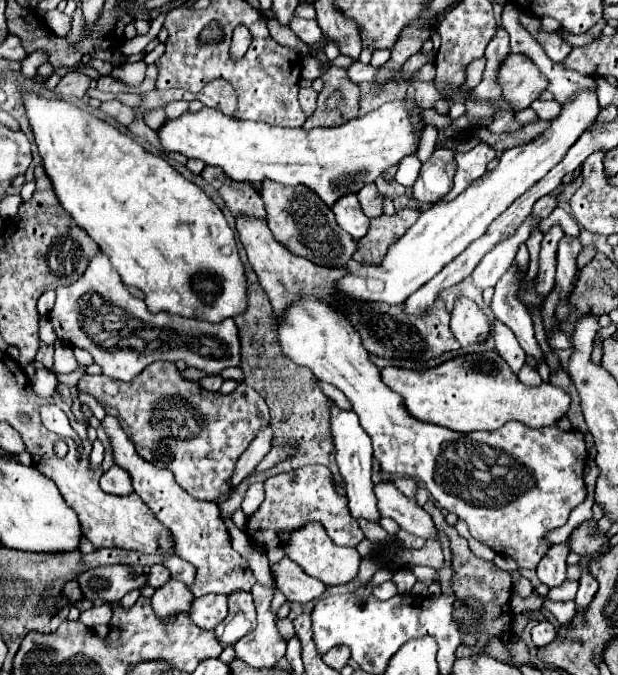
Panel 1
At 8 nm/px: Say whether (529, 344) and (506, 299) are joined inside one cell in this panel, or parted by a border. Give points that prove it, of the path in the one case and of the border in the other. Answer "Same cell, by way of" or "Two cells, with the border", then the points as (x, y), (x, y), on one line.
Same cell, by way of (520, 320)

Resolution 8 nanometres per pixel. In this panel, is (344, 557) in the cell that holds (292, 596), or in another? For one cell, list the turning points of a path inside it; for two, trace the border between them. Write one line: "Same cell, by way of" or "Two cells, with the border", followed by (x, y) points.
Two cells, with the border (286, 557), (289, 557), (293, 562), (301, 566), (307, 574), (317, 578), (317, 580), (321, 580), (327, 586)

